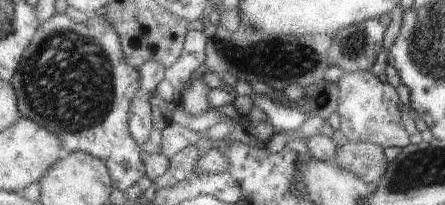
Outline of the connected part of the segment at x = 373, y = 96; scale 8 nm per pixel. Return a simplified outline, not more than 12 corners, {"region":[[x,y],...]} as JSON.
{"region":[[368,70],[342,73],[338,130],[404,148],[395,88]]}

